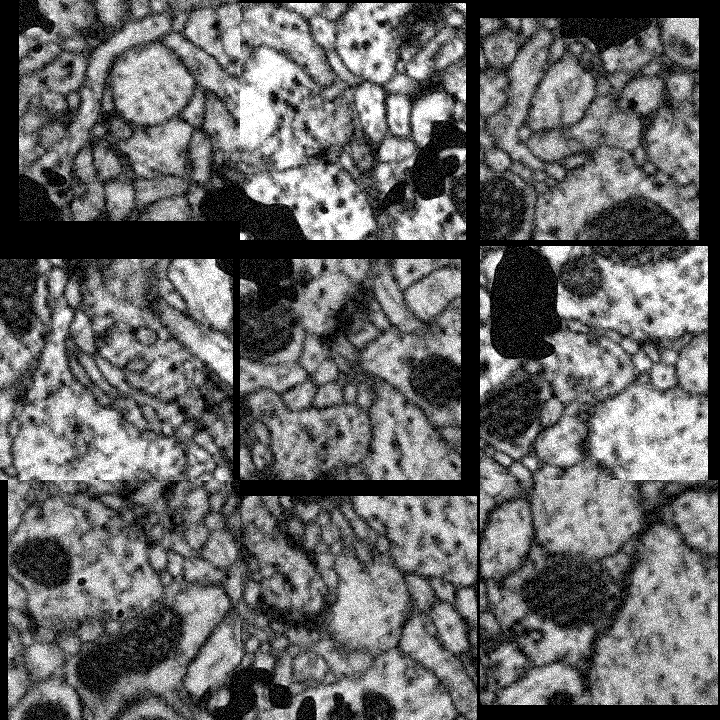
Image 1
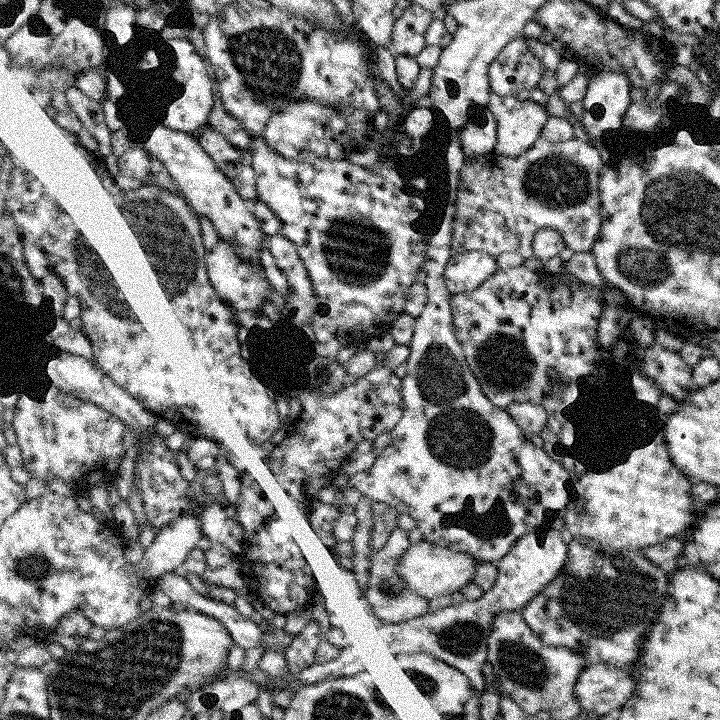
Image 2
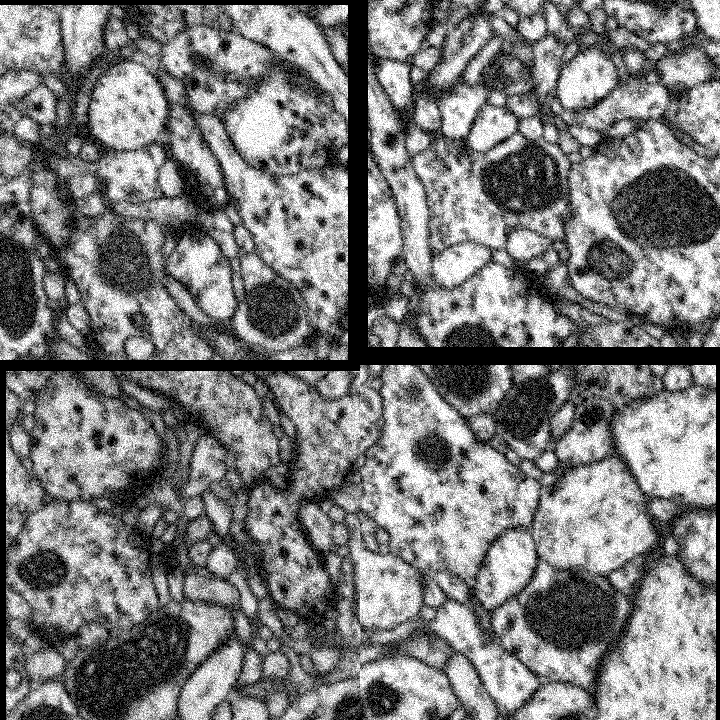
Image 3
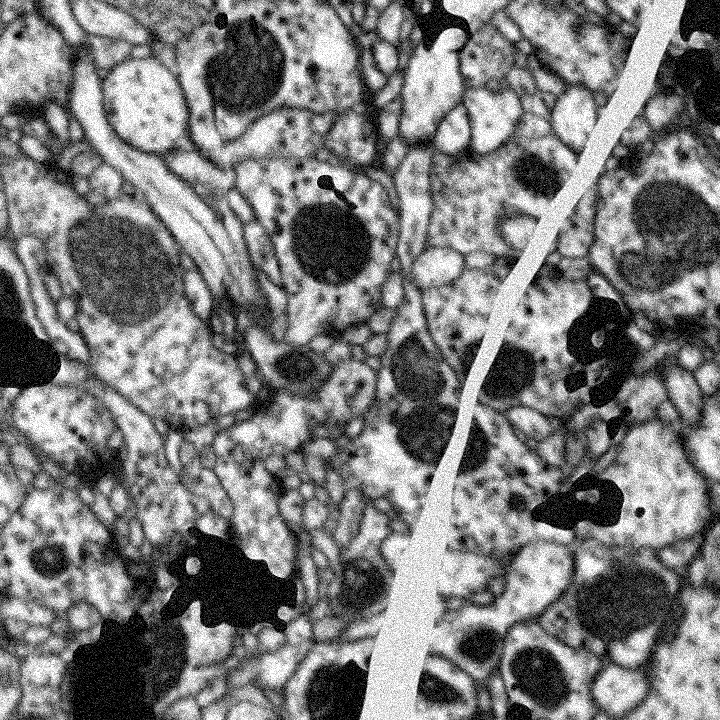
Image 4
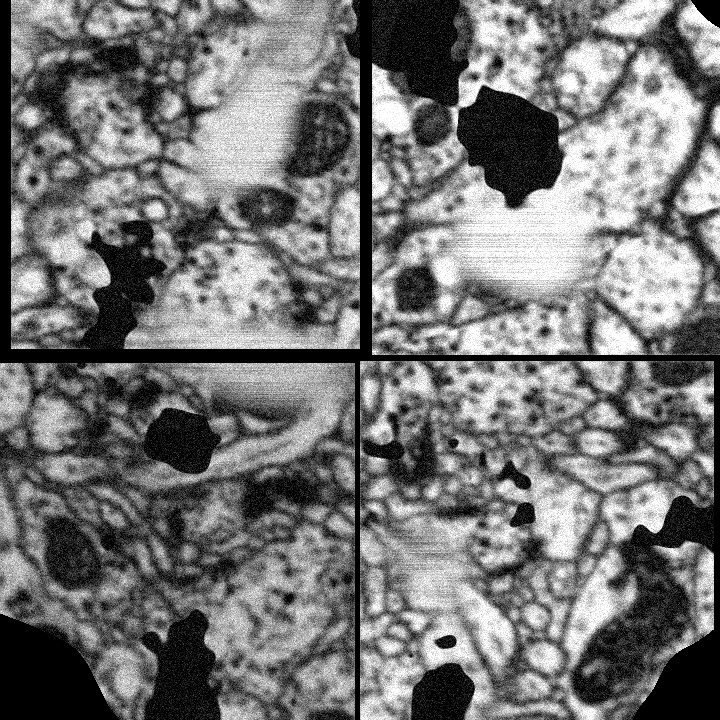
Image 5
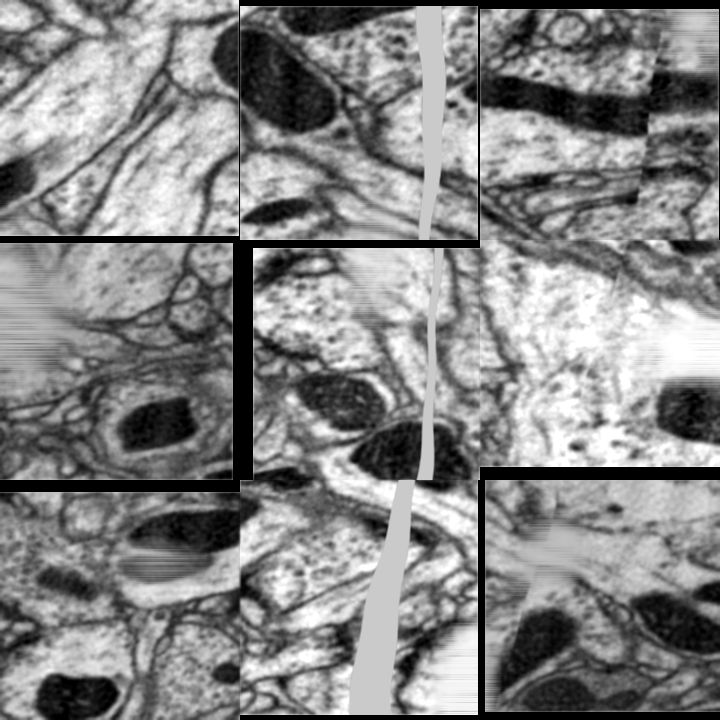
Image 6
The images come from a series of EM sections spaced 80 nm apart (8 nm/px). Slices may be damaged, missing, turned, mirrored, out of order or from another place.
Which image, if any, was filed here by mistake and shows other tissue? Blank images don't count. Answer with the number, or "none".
6

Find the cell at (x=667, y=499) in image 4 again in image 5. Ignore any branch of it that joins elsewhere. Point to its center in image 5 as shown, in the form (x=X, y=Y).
(x=654, y=280)

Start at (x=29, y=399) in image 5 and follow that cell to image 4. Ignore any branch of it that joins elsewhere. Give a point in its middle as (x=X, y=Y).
(x=144, y=97)

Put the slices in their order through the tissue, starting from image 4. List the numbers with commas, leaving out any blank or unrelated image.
4, 2, 3, 1, 5

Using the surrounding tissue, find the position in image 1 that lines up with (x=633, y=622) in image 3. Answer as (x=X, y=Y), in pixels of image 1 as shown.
(x=635, y=603)

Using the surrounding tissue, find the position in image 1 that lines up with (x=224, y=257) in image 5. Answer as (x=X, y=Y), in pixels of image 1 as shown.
(x=337, y=198)

